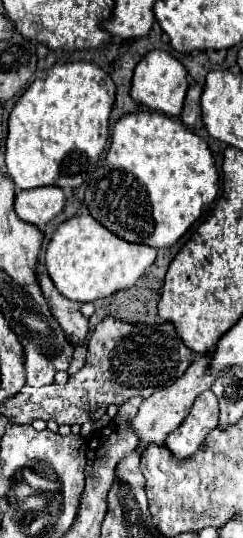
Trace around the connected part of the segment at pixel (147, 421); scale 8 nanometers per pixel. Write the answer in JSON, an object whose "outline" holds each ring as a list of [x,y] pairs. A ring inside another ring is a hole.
{"outline":[[[200,357],[200,359],[198,359],[196,363],[192,363],[192,365],[188,367],[188,371],[186,371],[180,379],[176,379],[170,387],[166,387],[166,389],[162,389],[162,391],[156,391],[152,397],[144,399],[144,403],[142,403],[140,409],[138,409],[138,415],[130,421],[130,427],[132,427],[134,433],[138,435],[138,447],[136,447],[136,451],[138,451],[140,455],[142,455],[142,451],[144,451],[150,443],[162,445],[162,443],[166,441],[168,433],[172,433],[174,429],[180,427],[180,423],[182,423],[184,417],[188,415],[188,411],[190,411],[190,407],[192,407],[192,403],[194,403],[194,399],[196,399],[202,391],[210,389],[210,385],[214,383],[214,379],[220,377],[220,375],[210,375],[210,373],[206,371],[206,363],[210,363],[210,357]]]}

